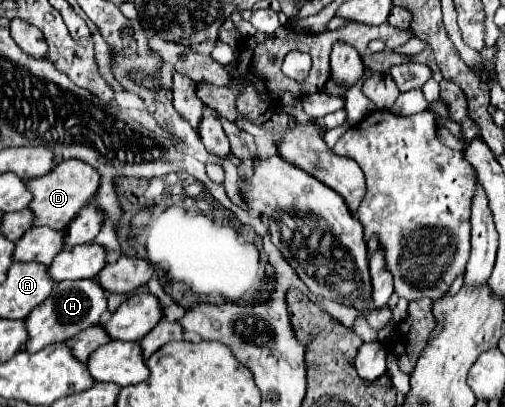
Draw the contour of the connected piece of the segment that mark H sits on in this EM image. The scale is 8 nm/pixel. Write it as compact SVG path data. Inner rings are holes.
M65 280L55 286L51 296L37 306L29 316L27 316L27 332L29 332L29 342L27 342L27 352L39 352L51 342L65 342L73 338L73 334L99 324L101 314L107 310L107 296L105 290L99 286L97 280Z

